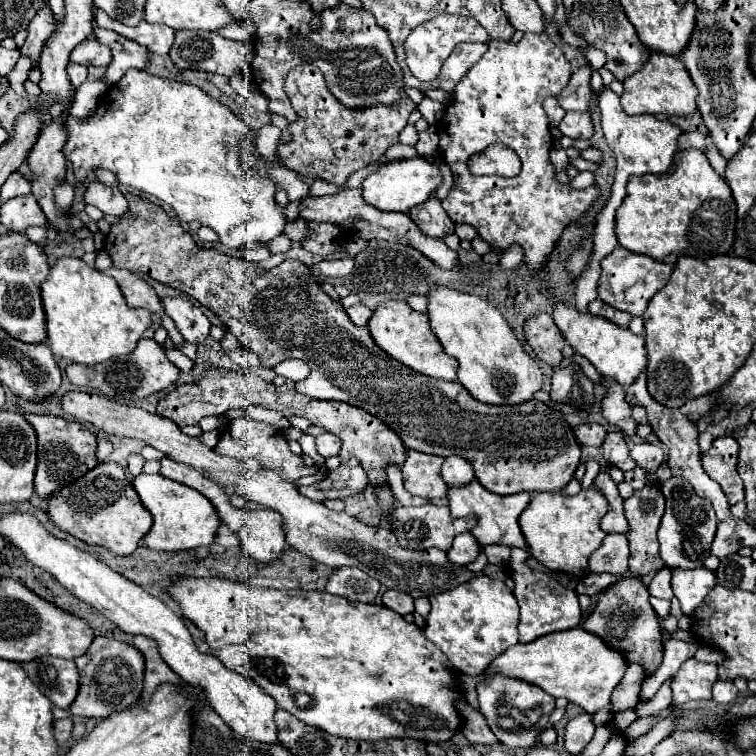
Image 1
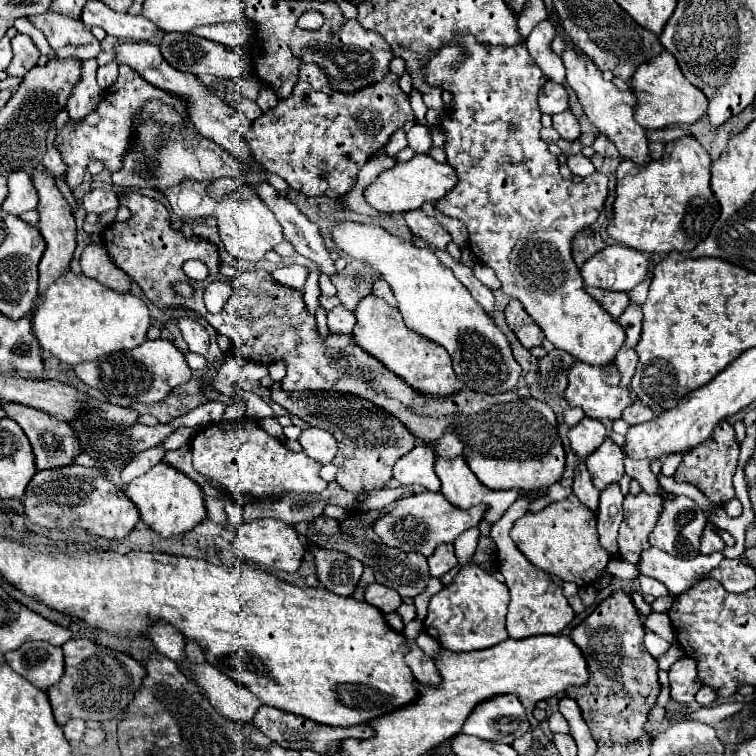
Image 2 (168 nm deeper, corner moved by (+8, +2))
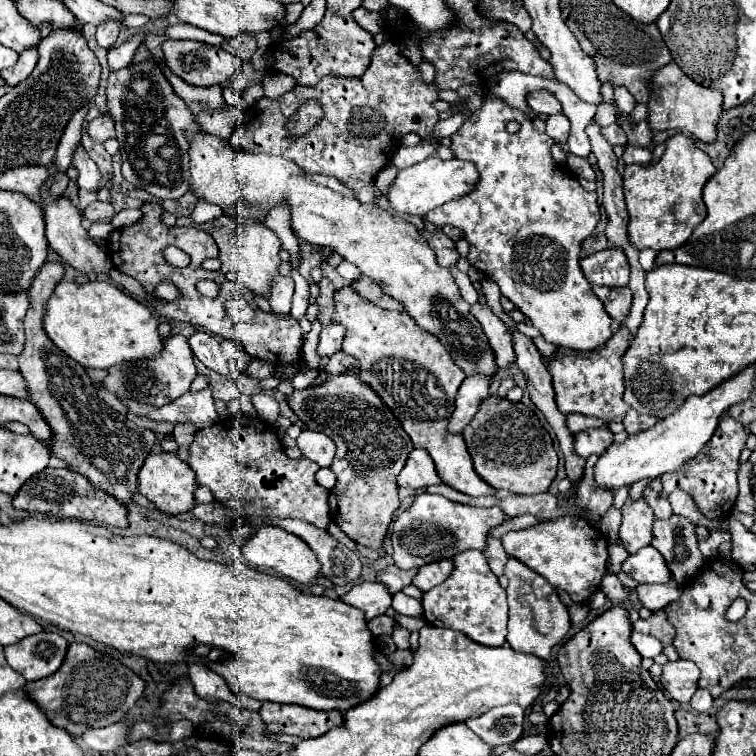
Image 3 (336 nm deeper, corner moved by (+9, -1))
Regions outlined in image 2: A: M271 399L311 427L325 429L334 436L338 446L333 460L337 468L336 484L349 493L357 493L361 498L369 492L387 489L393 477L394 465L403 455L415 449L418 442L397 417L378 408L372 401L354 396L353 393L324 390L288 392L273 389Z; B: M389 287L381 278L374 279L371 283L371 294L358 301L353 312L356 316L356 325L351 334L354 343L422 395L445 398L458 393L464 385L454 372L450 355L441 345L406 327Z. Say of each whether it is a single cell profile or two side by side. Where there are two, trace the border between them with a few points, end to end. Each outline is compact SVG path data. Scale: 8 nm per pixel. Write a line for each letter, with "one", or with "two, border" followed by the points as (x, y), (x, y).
A: one
B: two, border (371, 294), (383, 298), (391, 306), (396, 307)

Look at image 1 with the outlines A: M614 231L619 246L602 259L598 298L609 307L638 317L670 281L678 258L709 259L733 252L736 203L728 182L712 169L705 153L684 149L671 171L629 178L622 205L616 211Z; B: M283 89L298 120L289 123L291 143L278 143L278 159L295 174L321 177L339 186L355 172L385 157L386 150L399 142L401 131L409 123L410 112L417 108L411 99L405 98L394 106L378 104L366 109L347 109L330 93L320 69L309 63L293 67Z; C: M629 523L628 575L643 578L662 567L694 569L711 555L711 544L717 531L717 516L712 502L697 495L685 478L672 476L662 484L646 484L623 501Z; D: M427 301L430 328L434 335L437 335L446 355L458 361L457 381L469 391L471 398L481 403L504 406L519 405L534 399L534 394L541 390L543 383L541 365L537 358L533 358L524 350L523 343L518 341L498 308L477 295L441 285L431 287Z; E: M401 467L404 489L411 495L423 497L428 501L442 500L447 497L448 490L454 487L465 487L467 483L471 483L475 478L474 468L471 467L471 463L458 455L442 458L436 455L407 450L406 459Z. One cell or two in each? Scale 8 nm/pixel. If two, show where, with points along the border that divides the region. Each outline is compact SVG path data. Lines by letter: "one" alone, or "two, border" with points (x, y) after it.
A: two, border (618, 246), (640, 254), (647, 254), (651, 258), (661, 260), (672, 266)
B: one
C: two, border (659, 484), (664, 499), (664, 512), (656, 536), (659, 556), (665, 565)
D: one
E: two, border (445, 458), (440, 467), (440, 475), (443, 483), (449, 489)

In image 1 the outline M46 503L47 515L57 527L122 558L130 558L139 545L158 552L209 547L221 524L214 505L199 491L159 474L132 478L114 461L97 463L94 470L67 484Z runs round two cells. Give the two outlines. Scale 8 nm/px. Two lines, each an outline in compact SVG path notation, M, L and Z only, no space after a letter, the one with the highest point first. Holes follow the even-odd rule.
M114 461L97 463L94 470L67 484L46 503L47 515L57 527L122 558L133 555L153 525L152 514L140 501L129 471Z
M138 474L133 478L133 484L153 519L152 528L141 539L141 546L158 552L175 552L209 547L214 543L221 520L214 505L199 491L159 474Z

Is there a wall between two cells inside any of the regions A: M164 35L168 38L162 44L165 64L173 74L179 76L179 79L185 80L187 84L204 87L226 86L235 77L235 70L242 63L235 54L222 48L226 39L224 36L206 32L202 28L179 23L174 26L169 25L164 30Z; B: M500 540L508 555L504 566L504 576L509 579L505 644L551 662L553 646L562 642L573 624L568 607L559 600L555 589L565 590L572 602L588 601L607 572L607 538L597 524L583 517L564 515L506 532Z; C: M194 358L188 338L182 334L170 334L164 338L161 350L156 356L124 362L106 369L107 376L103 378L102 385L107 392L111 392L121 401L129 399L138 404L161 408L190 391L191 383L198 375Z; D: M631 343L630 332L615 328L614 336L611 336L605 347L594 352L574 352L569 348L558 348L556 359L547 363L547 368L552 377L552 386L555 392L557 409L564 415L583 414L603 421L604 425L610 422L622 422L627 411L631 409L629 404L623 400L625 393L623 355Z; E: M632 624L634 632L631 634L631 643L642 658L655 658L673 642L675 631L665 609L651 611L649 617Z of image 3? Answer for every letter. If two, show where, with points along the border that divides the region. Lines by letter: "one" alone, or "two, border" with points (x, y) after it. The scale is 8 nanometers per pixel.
A: two, border (168, 38), (193, 39), (221, 47)
B: two, border (508, 555), (516, 557), (542, 575), (555, 588)
C: one
D: one
E: two, border (634, 631), (652, 635), (663, 647)

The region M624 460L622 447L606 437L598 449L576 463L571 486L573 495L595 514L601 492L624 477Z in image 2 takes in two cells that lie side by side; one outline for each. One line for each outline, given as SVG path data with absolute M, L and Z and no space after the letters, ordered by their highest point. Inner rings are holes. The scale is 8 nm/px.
M606 437L602 445L585 458L590 478L600 492L621 481L625 474L624 460L622 447L612 442L610 437Z
M580 458L580 461L576 463L573 474L574 482L571 486L573 495L578 497L586 505L587 509L590 509L595 514L598 511L601 492L590 478L590 473L585 465L585 459Z

